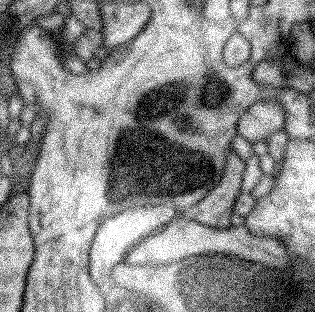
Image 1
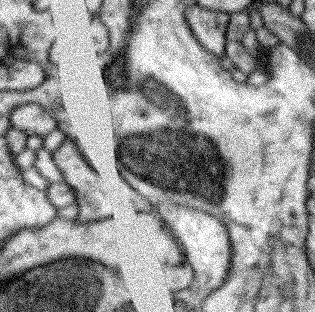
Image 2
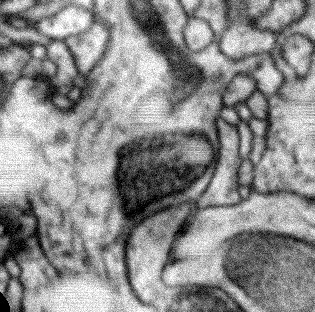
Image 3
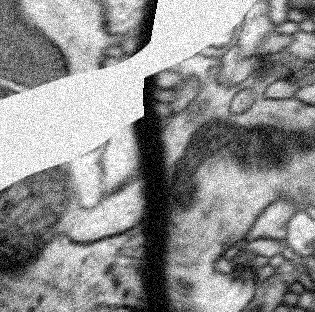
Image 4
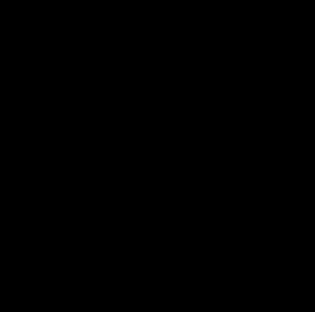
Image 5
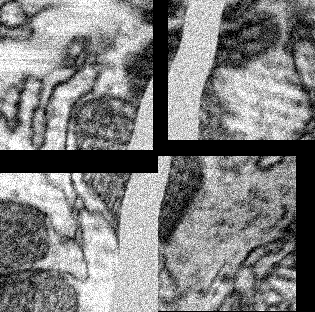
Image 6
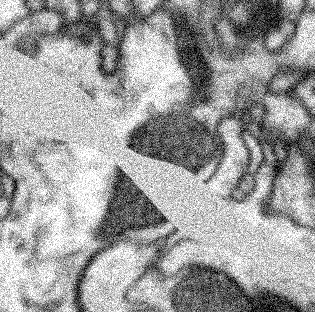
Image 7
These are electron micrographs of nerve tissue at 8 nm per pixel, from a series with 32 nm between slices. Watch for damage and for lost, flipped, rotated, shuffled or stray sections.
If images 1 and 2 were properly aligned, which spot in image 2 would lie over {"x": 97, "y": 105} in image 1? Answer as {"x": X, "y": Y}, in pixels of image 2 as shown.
{"x": 243, "y": 115}

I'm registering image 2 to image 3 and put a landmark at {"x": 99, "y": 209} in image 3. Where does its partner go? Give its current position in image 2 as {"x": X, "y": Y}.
{"x": 245, "y": 191}

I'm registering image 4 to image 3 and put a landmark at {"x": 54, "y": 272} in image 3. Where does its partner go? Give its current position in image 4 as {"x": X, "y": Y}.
{"x": 100, "y": 306}

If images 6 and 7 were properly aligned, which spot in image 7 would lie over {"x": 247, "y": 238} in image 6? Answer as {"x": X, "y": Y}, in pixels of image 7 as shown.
{"x": 27, "y": 175}

